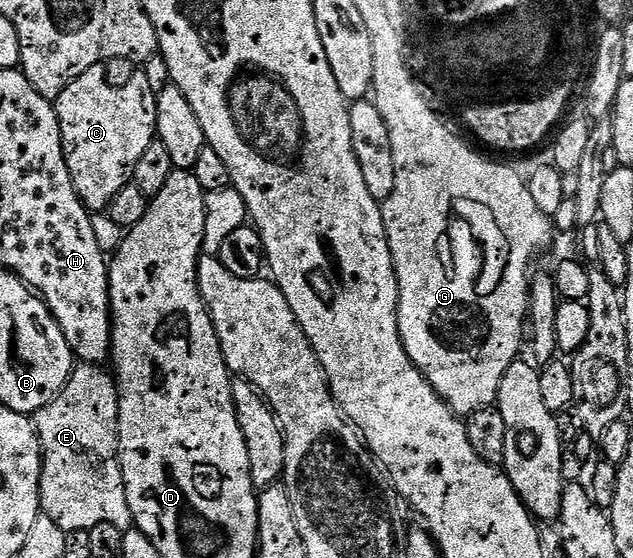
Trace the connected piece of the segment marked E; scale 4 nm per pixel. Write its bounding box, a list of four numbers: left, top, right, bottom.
[35,363,133,533]

